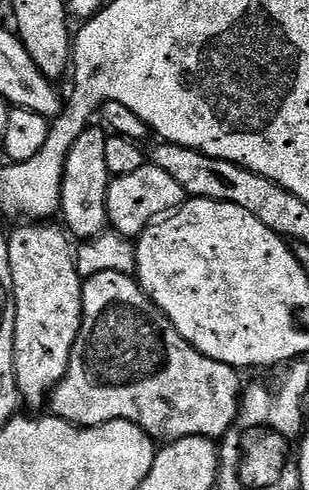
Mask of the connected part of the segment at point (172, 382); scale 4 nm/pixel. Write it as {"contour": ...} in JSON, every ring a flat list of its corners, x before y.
{"contour":[[104,271,87,277,82,282,82,326,78,332,76,343,72,347,72,359,68,365,68,371,61,383,50,390,48,409,53,416,58,417,61,421,83,427,106,425,109,421,131,421,133,425,140,426,150,438,158,443,169,443,180,439,188,439,189,437,222,439,238,417,238,402,242,399,244,388,244,381,241,381,238,377,241,377,239,370,220,363,216,359,208,359,208,355,196,351,196,347,189,345,176,332,173,323,154,306,150,296,146,294,133,276,117,273,116,271]]}

